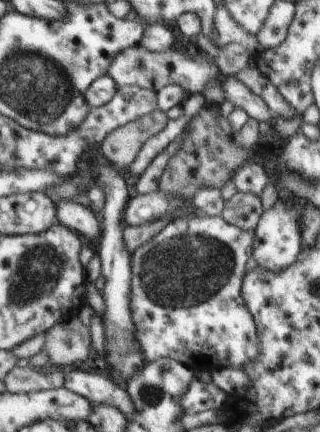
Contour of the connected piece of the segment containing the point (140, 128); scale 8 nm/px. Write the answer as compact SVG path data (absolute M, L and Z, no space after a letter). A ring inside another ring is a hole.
M157 108L111 133L108 133L100 144L104 158L125 171L133 162L142 145L151 136L164 130L169 118L166 113Z

